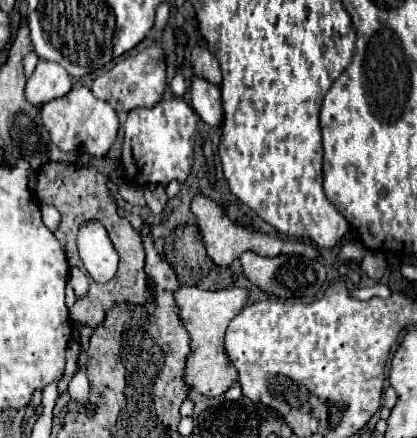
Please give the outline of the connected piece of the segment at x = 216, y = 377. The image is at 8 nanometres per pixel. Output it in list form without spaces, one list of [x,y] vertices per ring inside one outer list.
[[[182,287],[174,293],[174,297],[180,305],[180,315],[192,341],[192,353],[186,359],[186,381],[198,393],[206,397],[218,397],[238,381],[236,367],[232,367],[232,361],[224,351],[224,333],[228,323],[248,303],[248,289],[230,287],[220,291],[208,291],[200,287]]]

